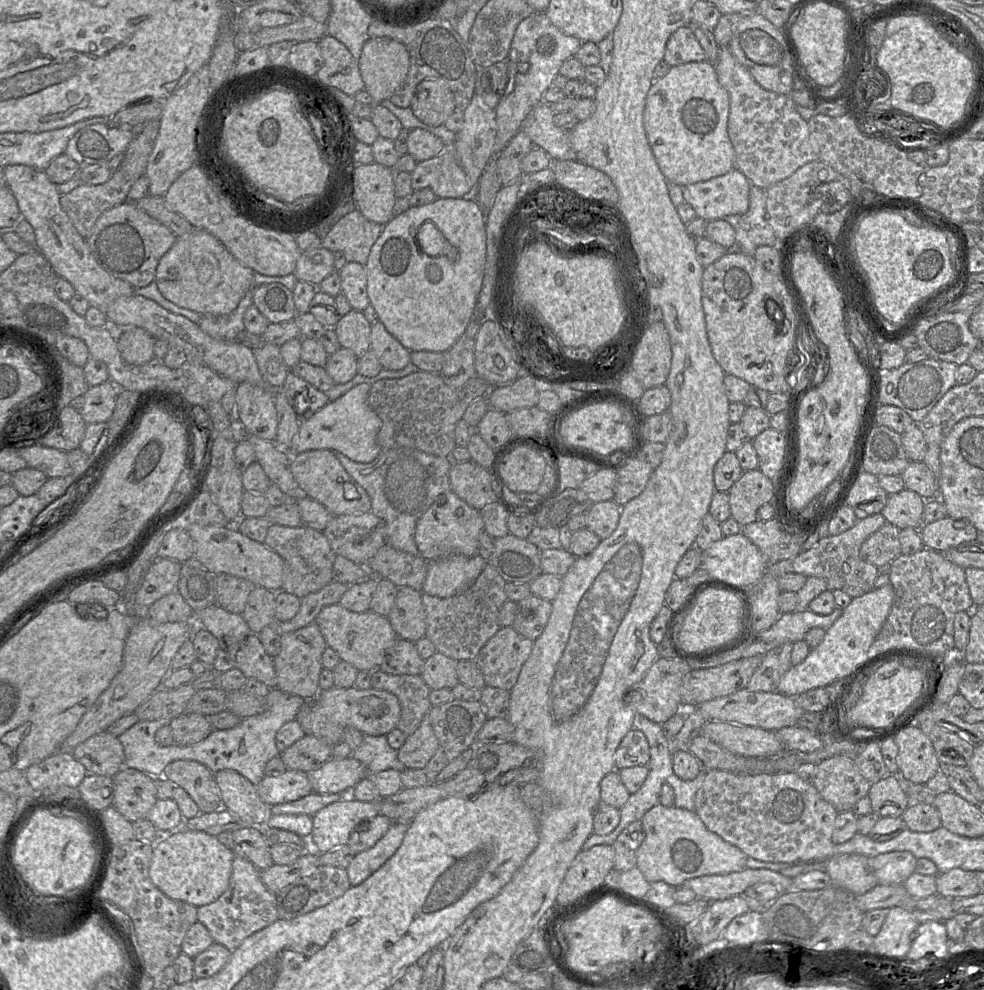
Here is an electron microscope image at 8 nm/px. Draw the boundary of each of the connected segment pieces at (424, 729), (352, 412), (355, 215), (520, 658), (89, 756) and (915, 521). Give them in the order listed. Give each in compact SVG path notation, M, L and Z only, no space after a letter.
M426 714L416 731L407 736L397 750L398 760L405 768L425 769L439 748L439 741Z
M358 384L338 399L329 401L311 417L299 419L299 429L287 451L292 455L308 450L329 449L339 451L355 462L373 461L382 449L377 443L381 419L368 403L370 388L371 384Z
M355 209L332 227L322 240L322 247L331 252L341 251L347 262L358 262L365 266L383 226L368 220Z
M501 627L475 659L485 684L510 691L532 651L533 643L513 627Z
M107 731L96 734L72 750L88 773L114 777L125 766L125 752L118 737Z
M905 488L900 492L888 496L886 505L881 513L886 519L886 522L897 526L900 530L912 527L919 528L920 531L920 527L923 525L925 503L926 500L921 495Z

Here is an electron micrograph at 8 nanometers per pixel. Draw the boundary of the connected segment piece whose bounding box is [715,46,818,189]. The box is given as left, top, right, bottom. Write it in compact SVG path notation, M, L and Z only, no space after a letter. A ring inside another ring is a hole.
M728 46L719 47L719 59L715 63L719 83L729 96L728 135L735 150L735 168L739 169L751 185L767 189L771 185L791 176L808 162L818 160L810 143L808 121L797 112L789 95L768 91L761 87L751 74L736 60Z

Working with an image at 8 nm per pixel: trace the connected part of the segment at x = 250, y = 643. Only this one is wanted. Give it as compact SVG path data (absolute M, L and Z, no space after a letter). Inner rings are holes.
M251 633L235 649L235 667L247 678L254 678L270 689L276 688L273 658L267 654L258 634Z

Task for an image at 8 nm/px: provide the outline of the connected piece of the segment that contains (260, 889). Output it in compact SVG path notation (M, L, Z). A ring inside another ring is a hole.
M234 855L230 884L227 890L214 902L197 907L197 918L209 930L215 943L234 951L255 932L269 926L278 919L276 894L267 889L260 877L260 870L240 855Z

